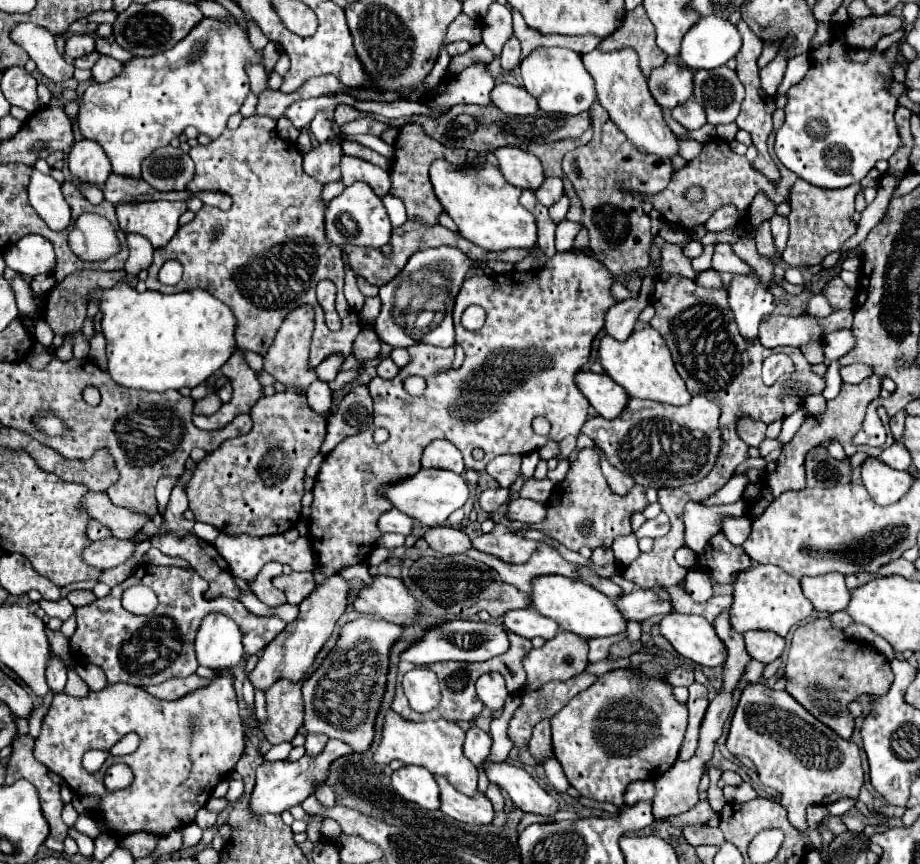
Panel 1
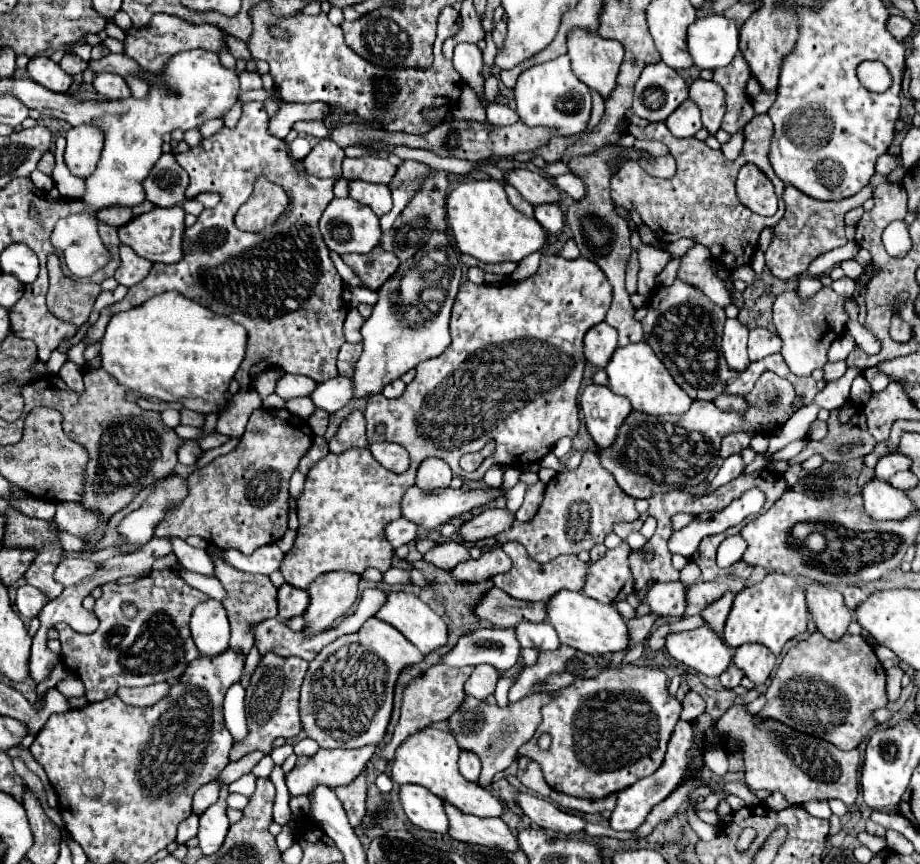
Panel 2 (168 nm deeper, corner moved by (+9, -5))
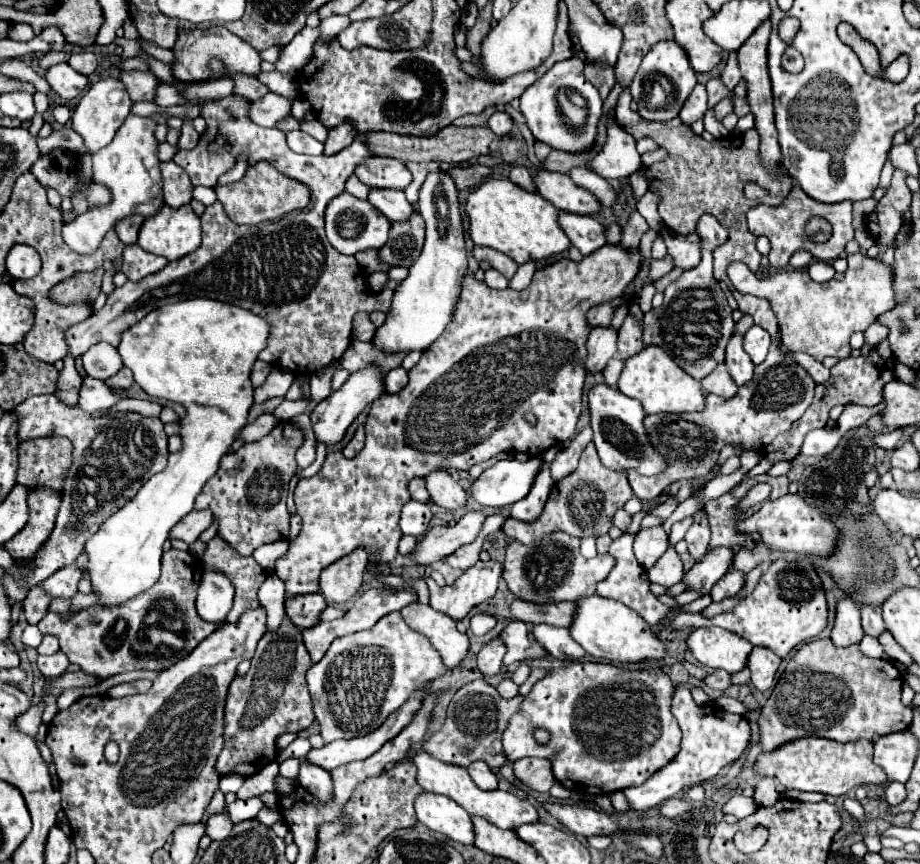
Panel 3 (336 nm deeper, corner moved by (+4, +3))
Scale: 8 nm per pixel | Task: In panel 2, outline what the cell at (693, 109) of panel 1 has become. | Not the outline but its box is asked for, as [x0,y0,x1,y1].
[665,99,703,137]

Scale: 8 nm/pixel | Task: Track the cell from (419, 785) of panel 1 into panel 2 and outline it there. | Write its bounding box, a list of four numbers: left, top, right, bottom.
[399,783,449,833]

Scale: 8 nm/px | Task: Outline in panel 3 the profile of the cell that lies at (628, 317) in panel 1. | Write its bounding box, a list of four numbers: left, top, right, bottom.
[584,327,618,373]

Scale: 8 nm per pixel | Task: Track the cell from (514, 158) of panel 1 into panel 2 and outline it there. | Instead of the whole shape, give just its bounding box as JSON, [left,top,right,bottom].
[505,167,559,205]

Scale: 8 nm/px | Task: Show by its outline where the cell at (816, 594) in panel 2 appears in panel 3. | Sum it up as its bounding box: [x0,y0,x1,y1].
[832,599,864,647]

